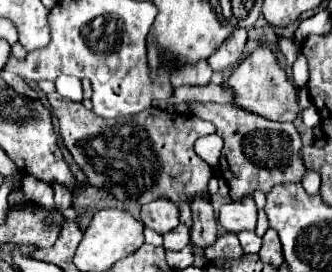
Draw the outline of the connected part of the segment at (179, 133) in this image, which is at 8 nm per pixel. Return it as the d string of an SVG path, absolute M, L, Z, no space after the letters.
M49 93L47 99L53 115L59 119L63 145L69 149L79 169L87 175L87 183L91 187L103 189L127 205L145 205L167 197L179 207L179 219L185 225L193 223L191 201L197 197L211 201L207 183L213 171L193 151L193 143L199 137L215 133L215 125L209 121L153 107L131 117L103 119L93 111L87 111L81 103L65 99L59 93Z

